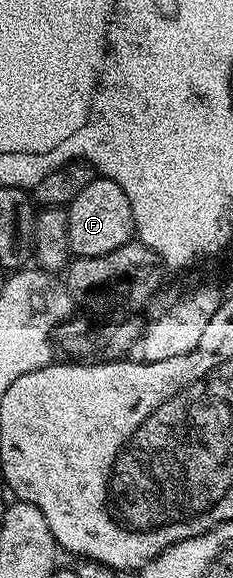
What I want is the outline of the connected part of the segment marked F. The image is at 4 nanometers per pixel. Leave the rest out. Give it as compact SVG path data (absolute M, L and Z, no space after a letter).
M95 176L66 207L66 212L69 220L69 248L74 257L105 256L113 252L113 248L121 248L136 237L129 196L125 196L125 192L121 192L121 188L108 178Z

